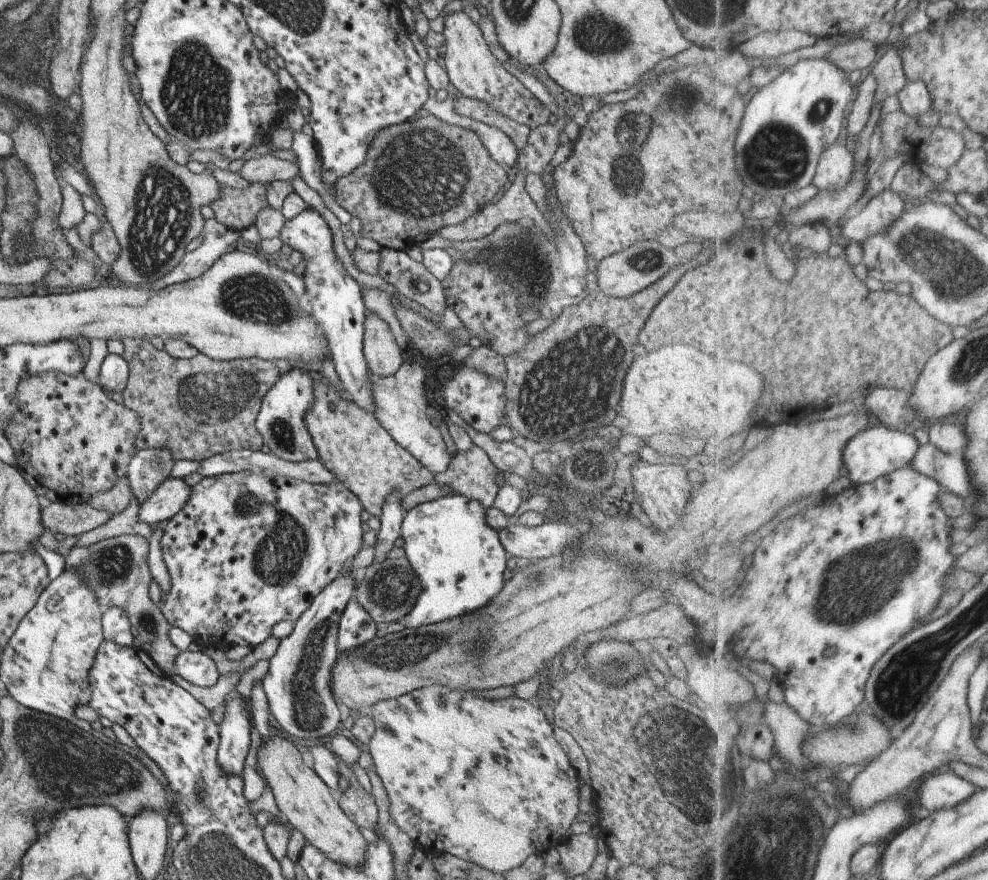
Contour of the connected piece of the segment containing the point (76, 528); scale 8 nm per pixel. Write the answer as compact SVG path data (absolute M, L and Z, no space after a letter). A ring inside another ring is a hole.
M44 503L42 525L48 532L65 534L73 539L106 524L111 514L107 511L95 510L88 503Z

